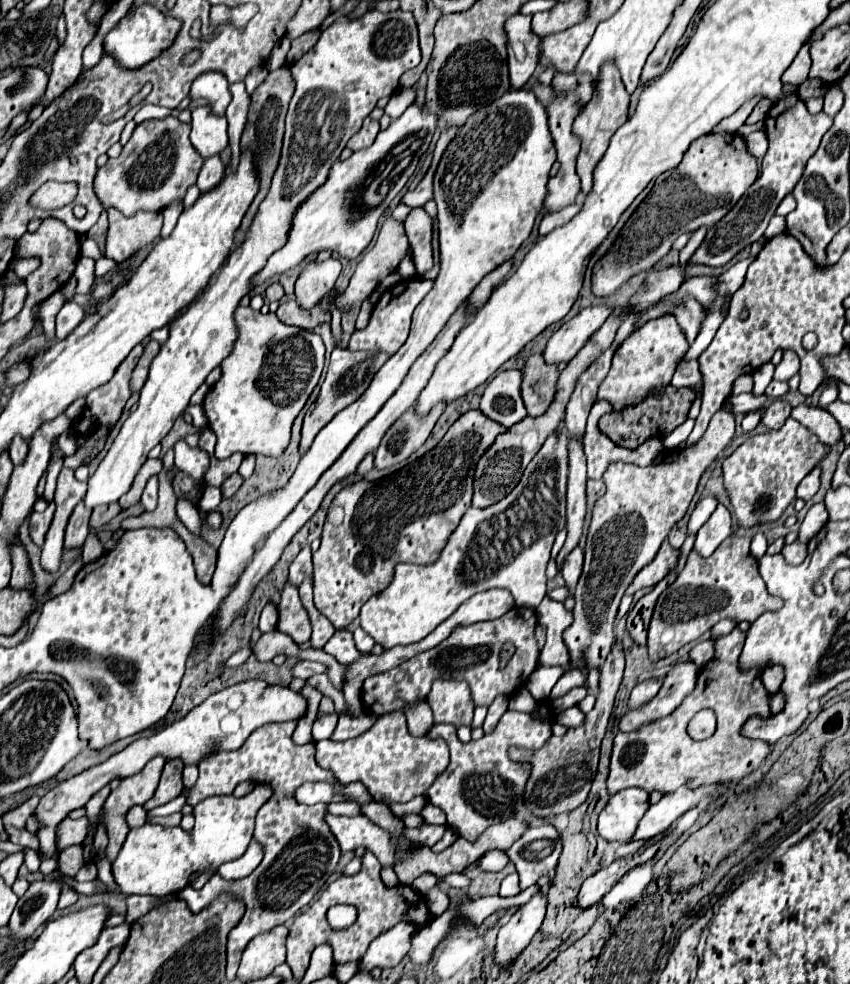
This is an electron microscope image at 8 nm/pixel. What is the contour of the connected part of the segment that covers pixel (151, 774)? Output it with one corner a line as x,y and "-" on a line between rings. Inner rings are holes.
157,756
157,758
149,760
145,764
145,768
141,772
137,772
135,776
123,778
121,784
119,784
119,788
115,788
109,794
109,798
105,800
105,806
103,806
103,810
101,810
101,814
97,818
97,824
105,824
105,830
107,830
108,836
108,845
105,853
110,862
115,860
115,856
119,854
119,850
121,850
125,838
127,838
127,820
125,820
125,816
127,816
129,808
133,808
137,804
143,806
147,800
153,798
153,794
157,790
157,784
159,784
159,778
161,778
161,772
163,772
163,758

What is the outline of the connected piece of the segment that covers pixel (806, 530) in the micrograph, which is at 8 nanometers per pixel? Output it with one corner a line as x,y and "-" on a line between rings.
810,508
805,516
805,520
801,522
801,530
799,530
799,538
801,540
811,540
815,536
815,532
819,532
823,528
823,524
827,522
828,517
823,517
823,513
818,513
818,508

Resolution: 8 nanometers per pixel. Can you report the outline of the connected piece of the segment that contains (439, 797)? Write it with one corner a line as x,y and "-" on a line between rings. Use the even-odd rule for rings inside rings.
507,710
491,734
467,744
457,738
455,726
451,724
437,724
435,732
447,742
451,750
451,762
445,772
435,778
425,796
431,804
439,806
447,814
447,822
455,828
455,832
459,832
465,840
475,842
479,834
491,824
513,816
517,802
523,798
523,784
527,782
529,768
511,762
507,750
511,746
523,746
529,750
541,748
551,736
551,728
529,714

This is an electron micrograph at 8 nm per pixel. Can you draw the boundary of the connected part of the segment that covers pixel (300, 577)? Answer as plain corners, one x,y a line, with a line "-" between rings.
303,546
301,552
297,554
297,558
293,560
291,568
289,568
289,580
299,586
307,576
313,576
313,564
311,564
311,546

